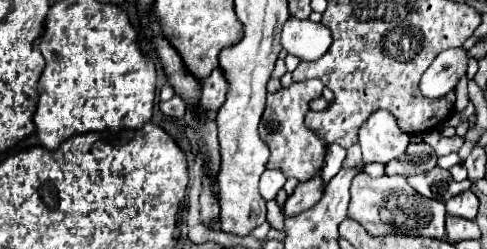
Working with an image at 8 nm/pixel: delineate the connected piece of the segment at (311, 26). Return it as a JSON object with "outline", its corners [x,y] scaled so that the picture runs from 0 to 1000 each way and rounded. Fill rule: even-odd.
{"outline":[[[595,68],[579,108],[575,173],[595,221],[616,229],[620,245],[645,245],[669,213],[682,149],[678,124],[657,92]]]}

